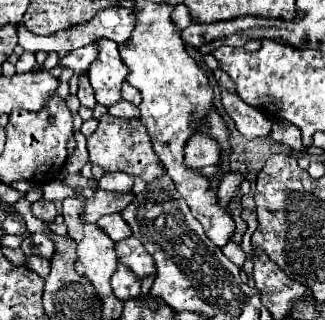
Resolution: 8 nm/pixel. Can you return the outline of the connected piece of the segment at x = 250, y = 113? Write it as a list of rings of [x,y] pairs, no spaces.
[[[224,90],[222,92],[222,104],[226,108],[226,112],[230,114],[230,118],[234,120],[238,132],[244,138],[260,138],[260,136],[268,136],[270,128],[272,128],[272,120],[266,118],[266,114],[262,114],[260,110],[248,106],[246,102],[240,100],[240,96],[236,92]]]

